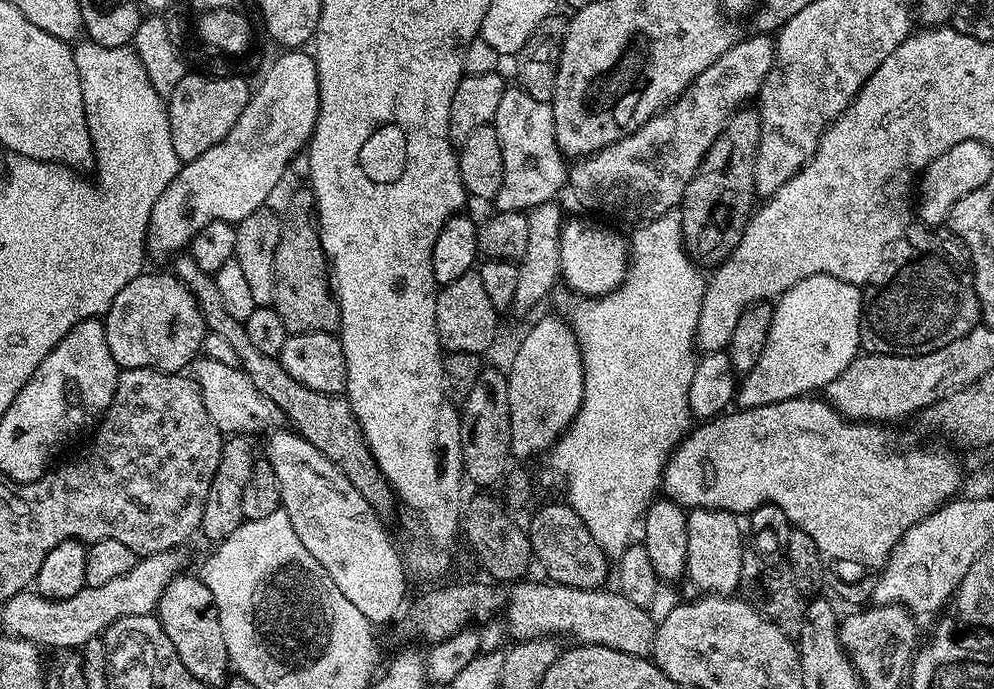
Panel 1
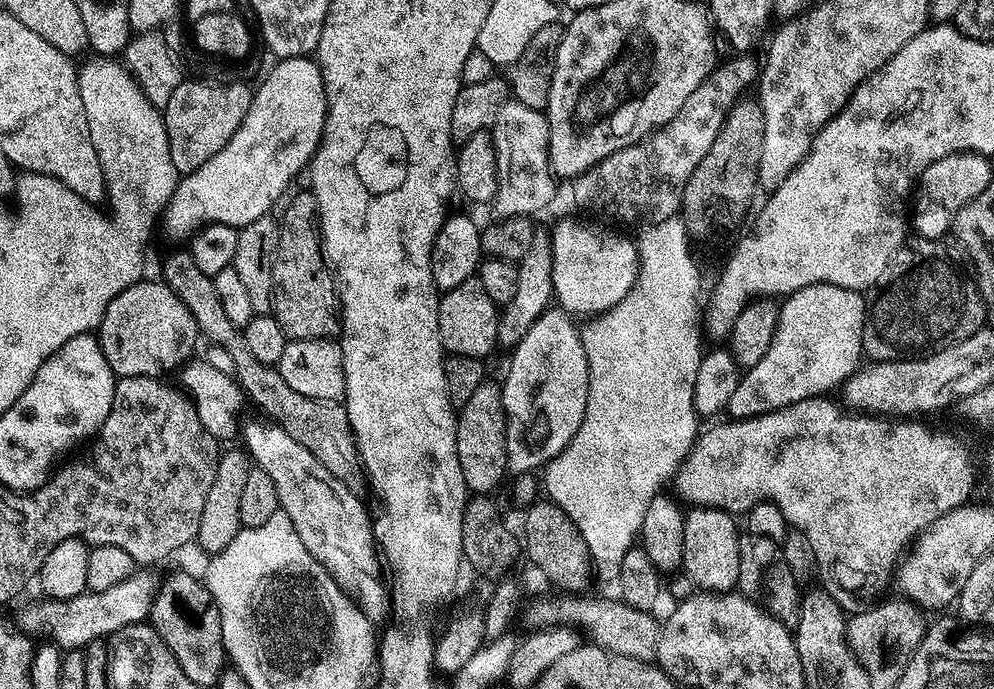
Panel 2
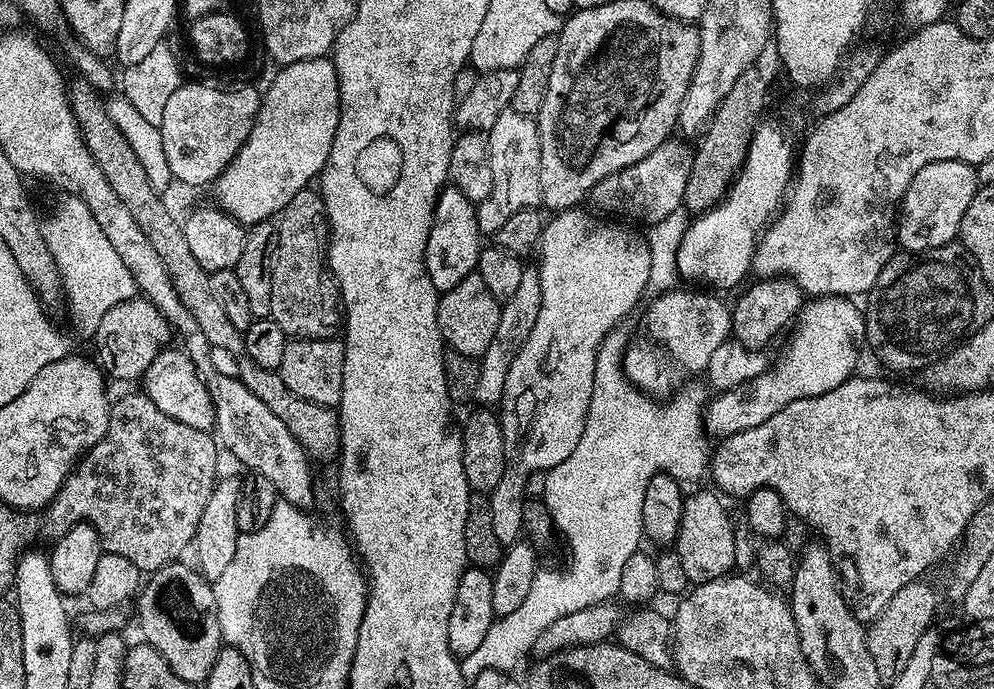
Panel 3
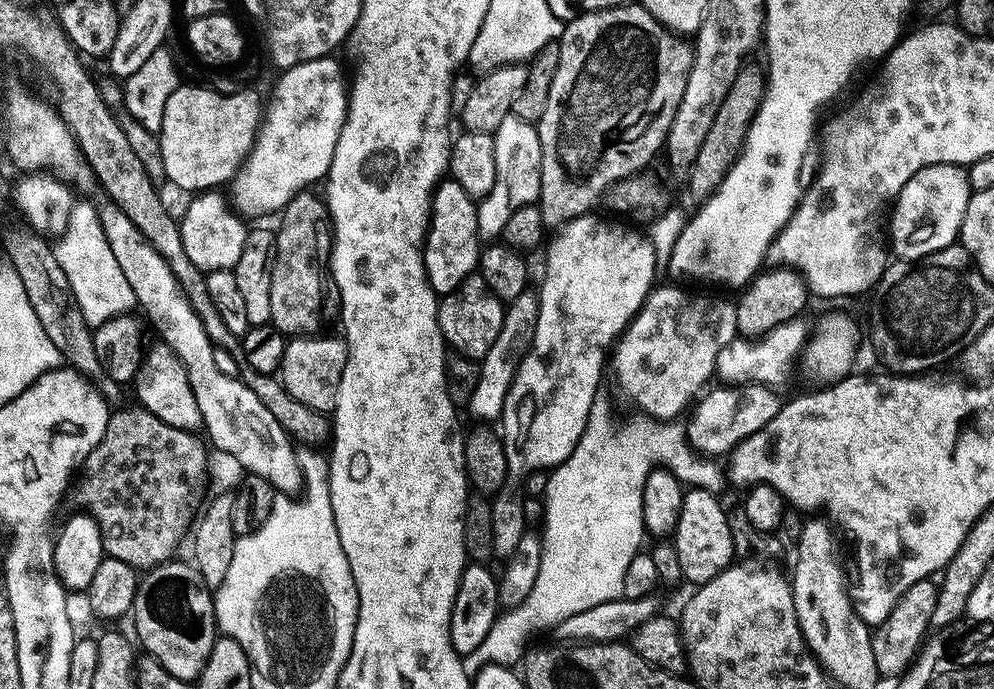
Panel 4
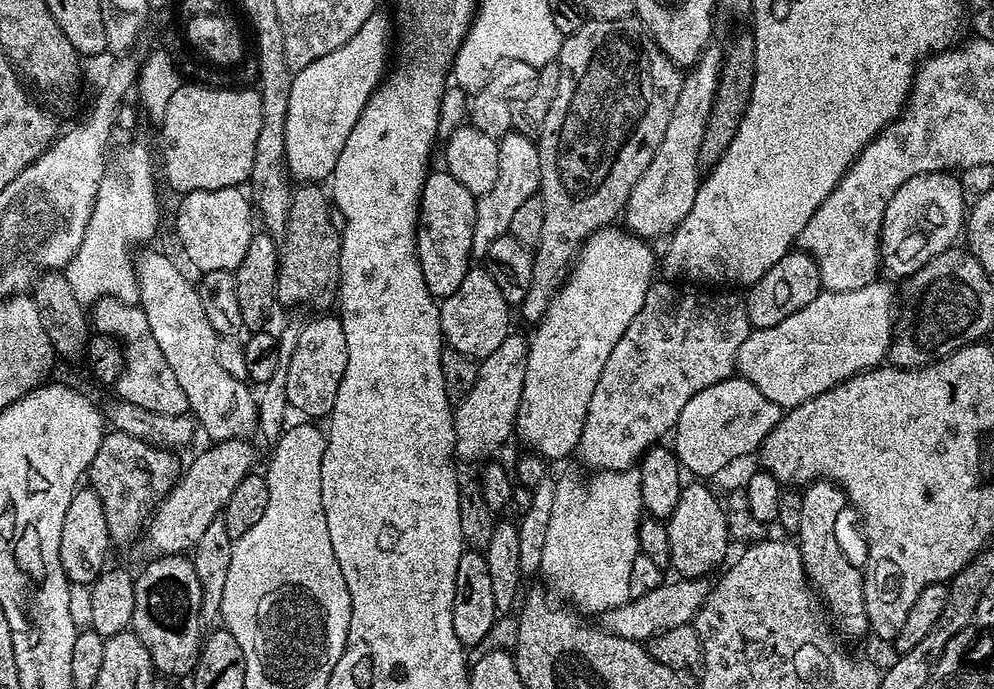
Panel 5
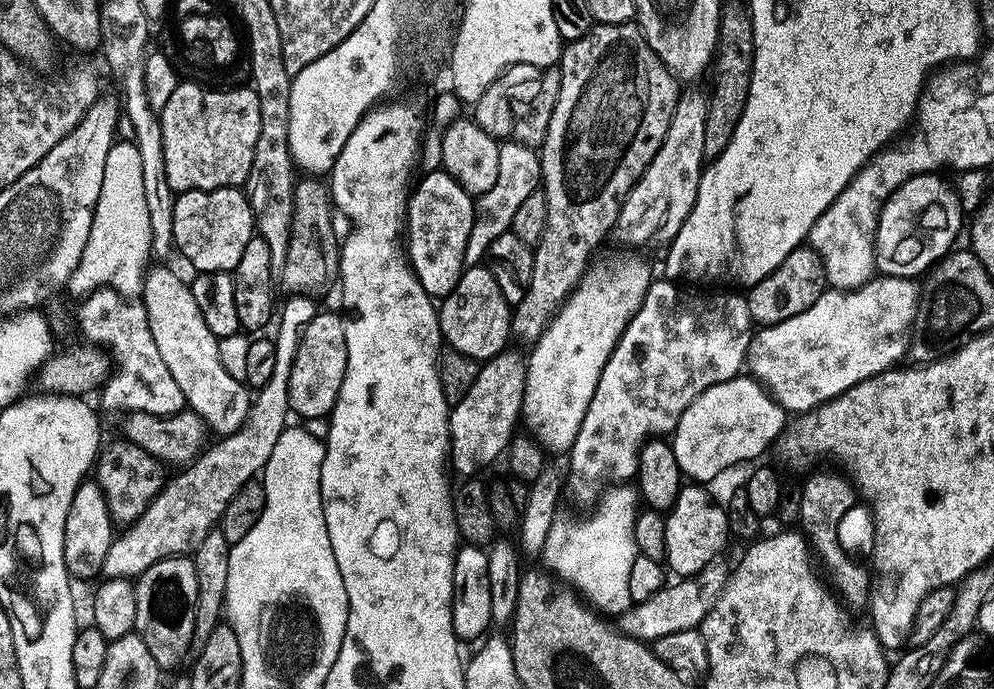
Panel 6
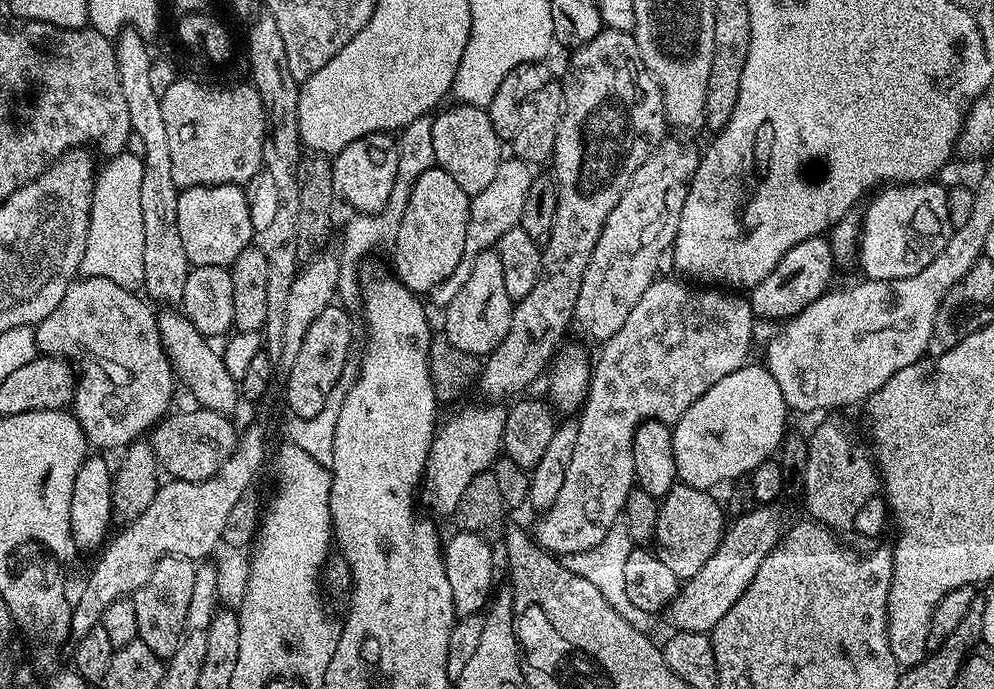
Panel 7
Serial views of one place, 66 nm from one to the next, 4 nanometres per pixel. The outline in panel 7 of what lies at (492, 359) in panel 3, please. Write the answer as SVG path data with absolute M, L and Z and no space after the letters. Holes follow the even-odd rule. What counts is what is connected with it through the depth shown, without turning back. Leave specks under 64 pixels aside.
M476 404L473 408L464 408L457 416L452 416L448 421L443 421L442 427L437 431L436 437L432 439L428 461L424 467L424 478L422 481L422 504L433 508L440 516L451 517L456 511L458 501L466 486L474 482L478 474L489 471L497 457L501 455L504 447L504 427L506 426L506 414L508 408L500 404Z

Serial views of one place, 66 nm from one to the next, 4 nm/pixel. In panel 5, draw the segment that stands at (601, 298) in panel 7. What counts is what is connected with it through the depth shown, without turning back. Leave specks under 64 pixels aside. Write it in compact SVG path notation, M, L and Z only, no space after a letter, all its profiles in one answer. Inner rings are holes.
M709 46L689 71L693 72L684 76L682 90L678 94L678 106L674 106L674 114L670 114L666 134L662 134L662 146L658 146L650 166L646 166L642 178L638 178L632 193L628 195L628 203L624 205L622 220L625 220L623 223L632 235L653 238L652 236L660 236L663 232L671 233L683 222L686 214L690 214L702 179L702 134L706 134L706 122L716 101L723 65L724 48Z

